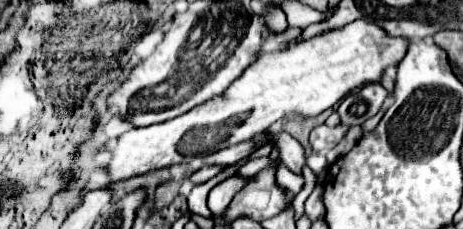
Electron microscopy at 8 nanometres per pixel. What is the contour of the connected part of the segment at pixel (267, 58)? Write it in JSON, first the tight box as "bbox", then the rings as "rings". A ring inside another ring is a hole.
{"bbox":[106,19,410,183],"rings":[[[358,19],[342,29],[326,31],[312,39],[296,41],[282,49],[264,53],[226,89],[224,95],[218,95],[210,99],[210,103],[202,103],[202,107],[194,107],[186,115],[174,117],[166,123],[134,127],[118,137],[116,147],[112,145],[110,149],[108,145],[106,149],[112,151],[108,165],[110,181],[116,183],[174,163],[188,163],[194,157],[210,155],[224,147],[248,141],[290,113],[316,117],[352,89],[378,83],[386,67],[402,61],[408,45],[410,39],[390,37],[382,27]],[[256,109],[260,115],[256,115]],[[266,111],[272,111],[272,115],[266,115]]]}

